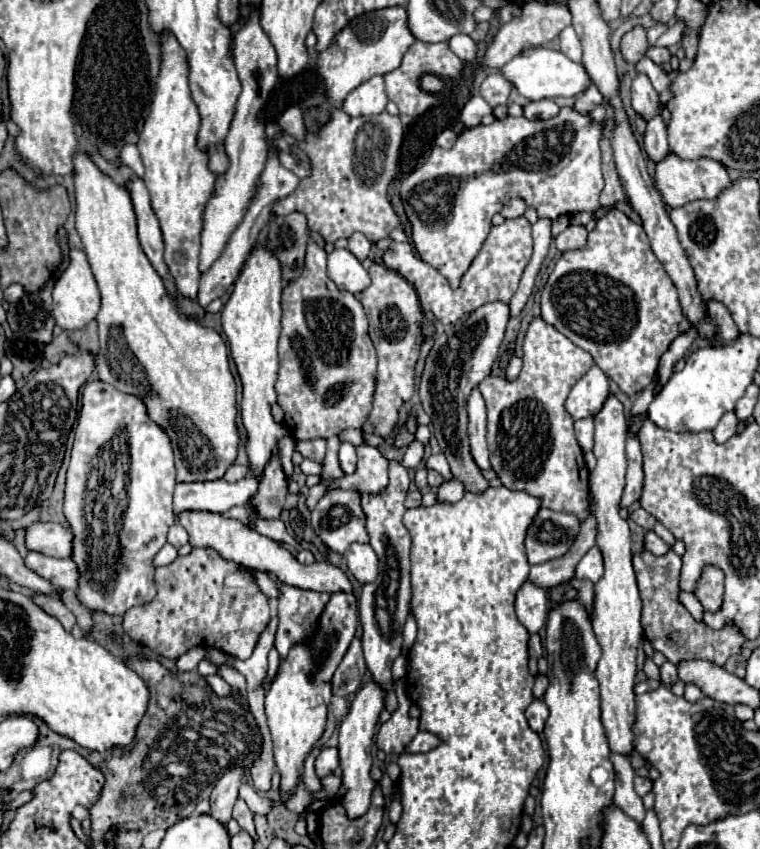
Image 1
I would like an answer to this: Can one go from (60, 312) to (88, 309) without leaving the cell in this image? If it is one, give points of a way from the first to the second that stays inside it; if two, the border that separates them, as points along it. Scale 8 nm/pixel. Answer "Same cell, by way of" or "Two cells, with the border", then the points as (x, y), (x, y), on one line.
Same cell, by way of (75, 311)

